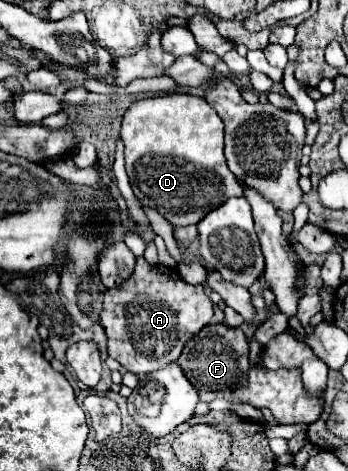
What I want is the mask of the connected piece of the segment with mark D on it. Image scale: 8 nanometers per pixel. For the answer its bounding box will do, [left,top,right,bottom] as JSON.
[121,95,243,225]

